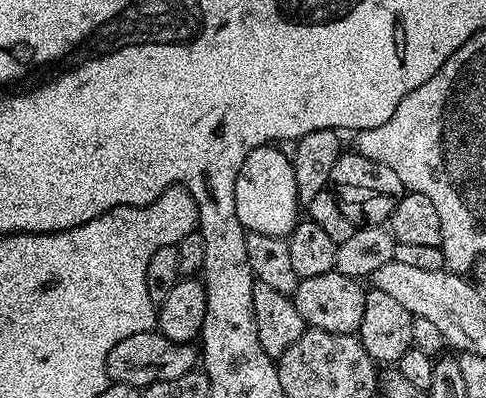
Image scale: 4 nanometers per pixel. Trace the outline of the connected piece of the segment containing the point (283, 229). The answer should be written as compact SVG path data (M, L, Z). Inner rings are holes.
M274 144L258 146L248 156L244 156L244 164L240 164L238 175L234 181L234 199L236 200L236 216L240 216L240 224L251 234L286 238L300 221L300 207L296 192L296 172L289 153L286 154Z

